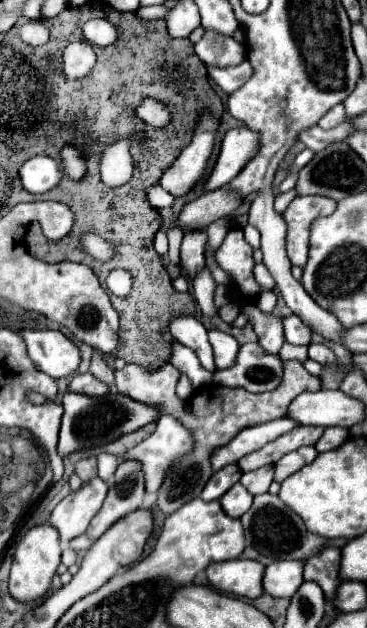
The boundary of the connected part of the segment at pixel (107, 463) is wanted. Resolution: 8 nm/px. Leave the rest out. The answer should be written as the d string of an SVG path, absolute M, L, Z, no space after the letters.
M99 454L97 460L99 460L99 478L101 480L109 480L117 470L119 458L113 456L113 454Z

